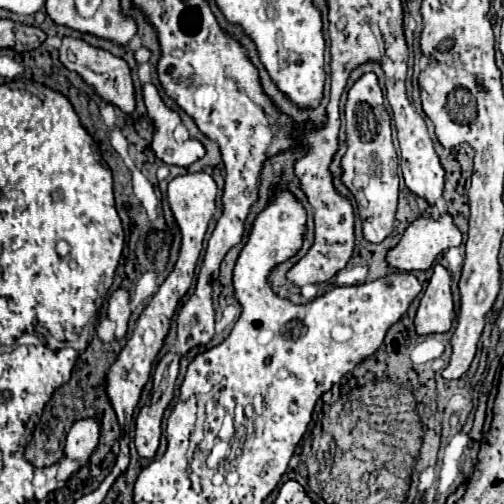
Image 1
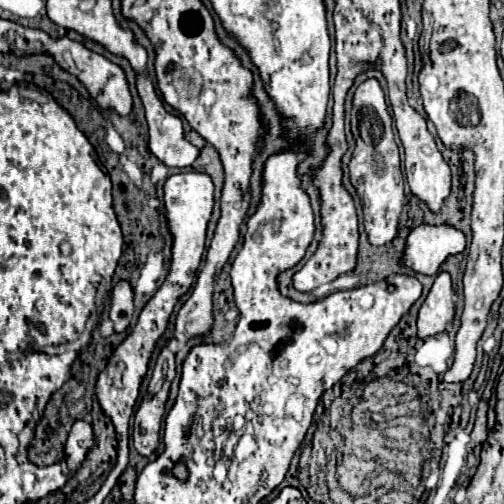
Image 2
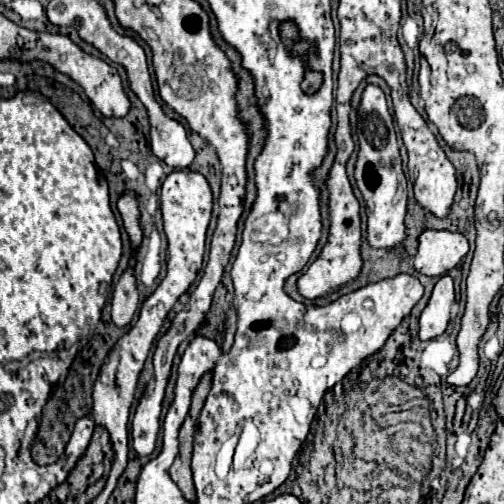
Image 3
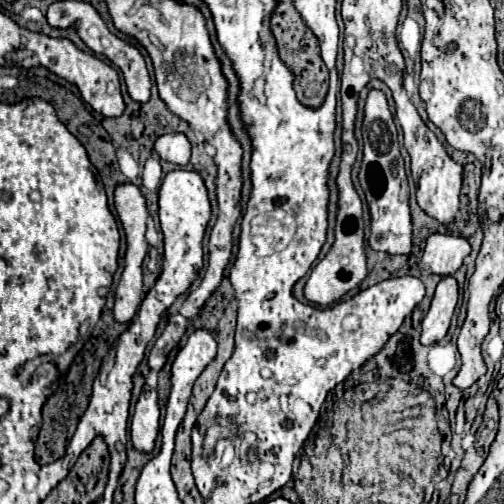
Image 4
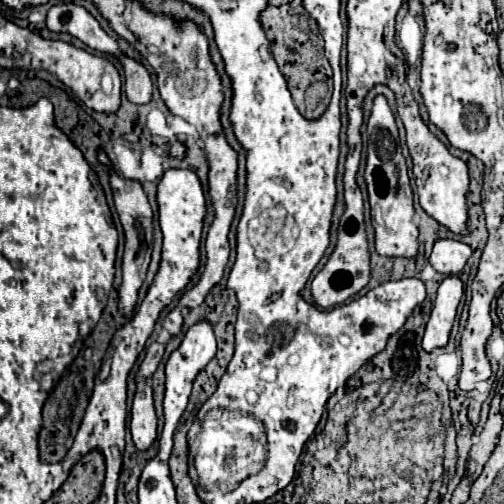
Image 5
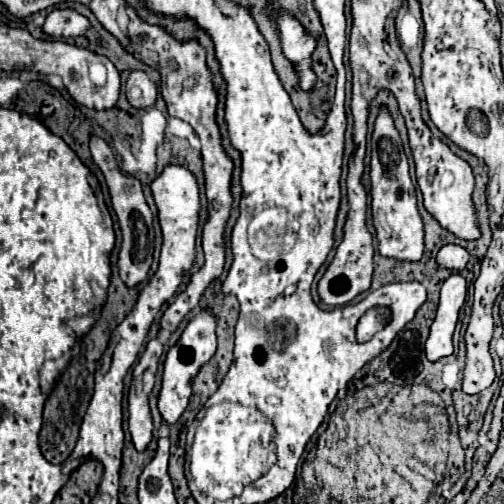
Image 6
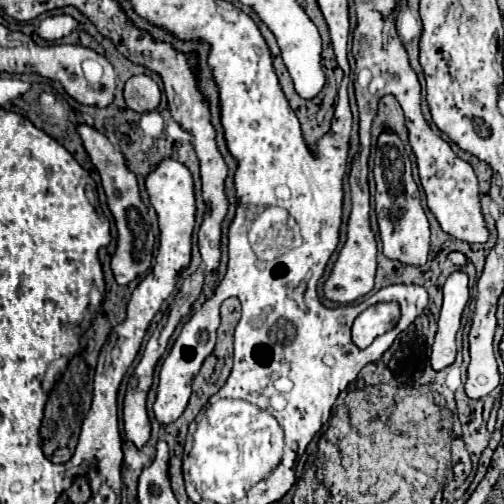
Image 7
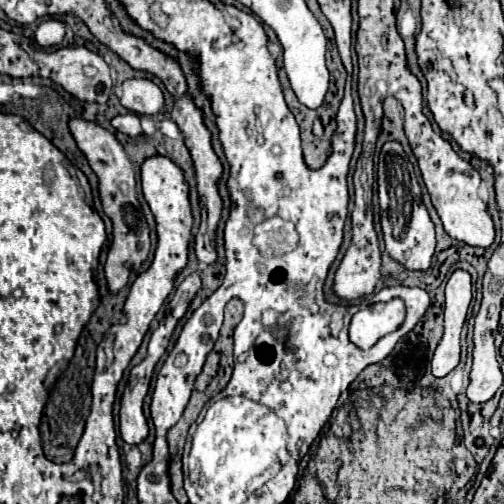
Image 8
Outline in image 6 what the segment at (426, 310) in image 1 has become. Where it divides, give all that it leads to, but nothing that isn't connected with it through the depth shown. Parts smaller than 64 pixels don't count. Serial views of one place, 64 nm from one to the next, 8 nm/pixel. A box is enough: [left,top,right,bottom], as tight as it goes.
[426,274,466,362]

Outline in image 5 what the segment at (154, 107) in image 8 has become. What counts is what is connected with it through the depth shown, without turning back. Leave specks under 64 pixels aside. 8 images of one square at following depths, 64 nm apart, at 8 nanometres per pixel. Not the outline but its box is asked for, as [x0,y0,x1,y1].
[122,58,154,104]

